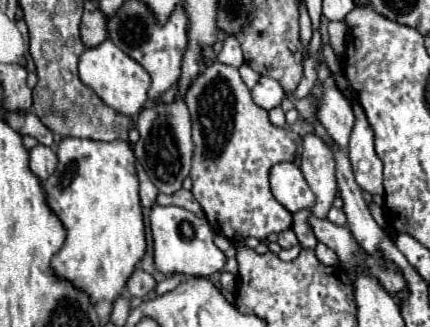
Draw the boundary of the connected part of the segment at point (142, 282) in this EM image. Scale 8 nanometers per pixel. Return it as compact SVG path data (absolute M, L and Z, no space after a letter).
M135 269L127 281L127 291L133 297L147 297L155 289L155 285L157 281L149 273L145 273L143 269Z

